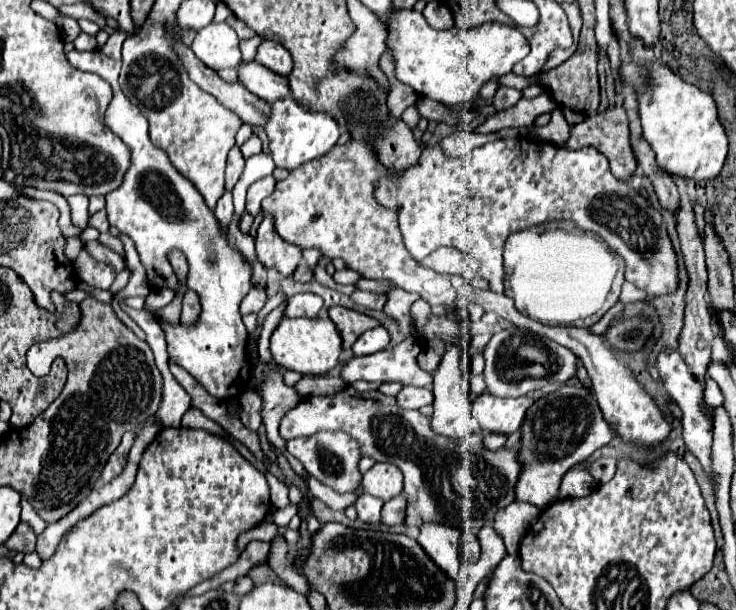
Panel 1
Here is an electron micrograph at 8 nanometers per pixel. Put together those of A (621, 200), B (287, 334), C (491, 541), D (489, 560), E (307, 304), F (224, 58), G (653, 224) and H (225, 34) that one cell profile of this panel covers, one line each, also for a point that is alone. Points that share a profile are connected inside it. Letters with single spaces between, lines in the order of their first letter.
A G
B
C D
E
F H

